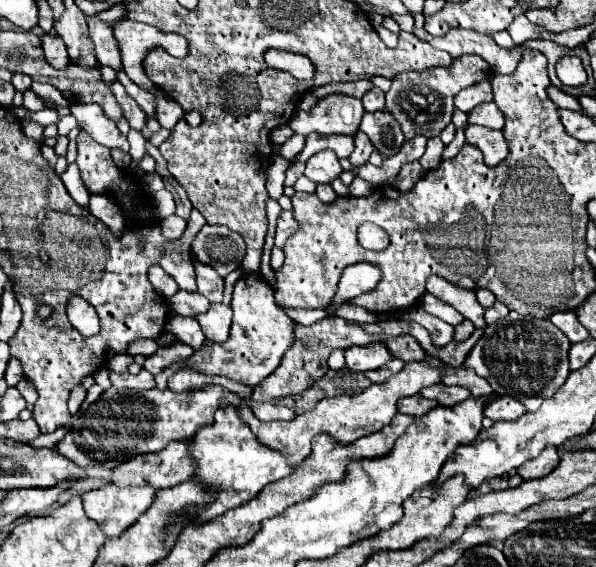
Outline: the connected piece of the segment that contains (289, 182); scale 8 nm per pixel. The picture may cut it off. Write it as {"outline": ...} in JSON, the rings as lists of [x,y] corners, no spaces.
{"outline":[[[294,162],[292,168],[286,172],[286,186],[294,186],[294,182],[304,174],[304,162]]]}

